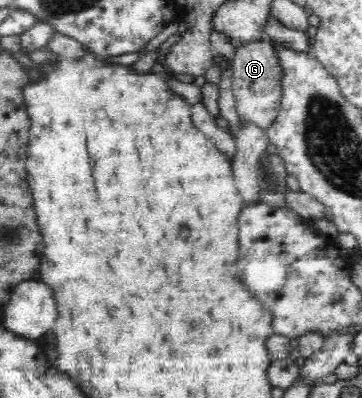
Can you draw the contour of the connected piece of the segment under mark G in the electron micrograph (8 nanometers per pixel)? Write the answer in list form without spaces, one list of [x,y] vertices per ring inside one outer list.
[[[251,40],[251,44],[237,48],[233,58],[232,92],[235,96],[235,107],[237,107],[237,115],[239,115],[241,125],[251,123],[266,132],[275,122],[282,100],[283,78],[284,72],[280,68],[279,57],[276,56],[269,40]]]

